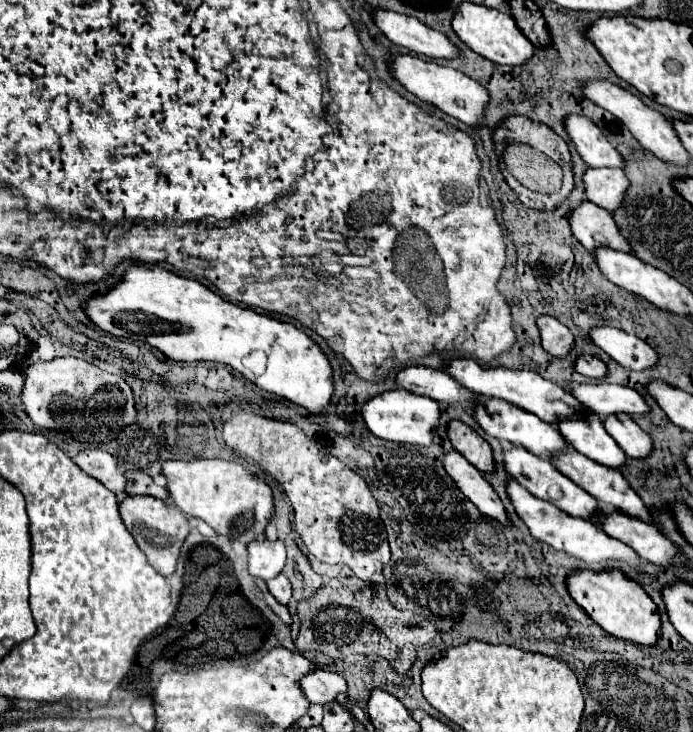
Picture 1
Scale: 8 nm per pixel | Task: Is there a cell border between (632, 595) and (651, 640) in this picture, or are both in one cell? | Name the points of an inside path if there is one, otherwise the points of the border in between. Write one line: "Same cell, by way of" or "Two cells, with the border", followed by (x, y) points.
Same cell, by way of (641, 613)

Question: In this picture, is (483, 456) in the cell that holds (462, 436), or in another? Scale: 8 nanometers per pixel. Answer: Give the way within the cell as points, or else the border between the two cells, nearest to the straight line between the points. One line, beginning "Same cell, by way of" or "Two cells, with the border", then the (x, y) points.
Same cell, by way of (473, 444)

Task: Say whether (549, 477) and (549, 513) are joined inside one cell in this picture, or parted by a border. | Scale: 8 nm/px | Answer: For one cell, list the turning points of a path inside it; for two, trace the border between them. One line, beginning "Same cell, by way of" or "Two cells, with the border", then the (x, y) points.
Two cells, with the border (513, 479), (521, 484), (523, 488), (526, 488), (533, 496), (555, 504), (555, 506), (564, 510), (567, 514), (571, 514), (571, 516), (588, 520)

